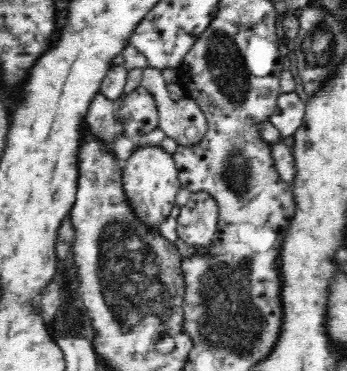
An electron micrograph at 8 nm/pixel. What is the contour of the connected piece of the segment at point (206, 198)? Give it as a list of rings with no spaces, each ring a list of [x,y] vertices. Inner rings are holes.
[[[206,191],[192,192],[187,204],[179,210],[177,233],[181,241],[202,248],[212,247],[219,222],[218,203],[212,193]]]

